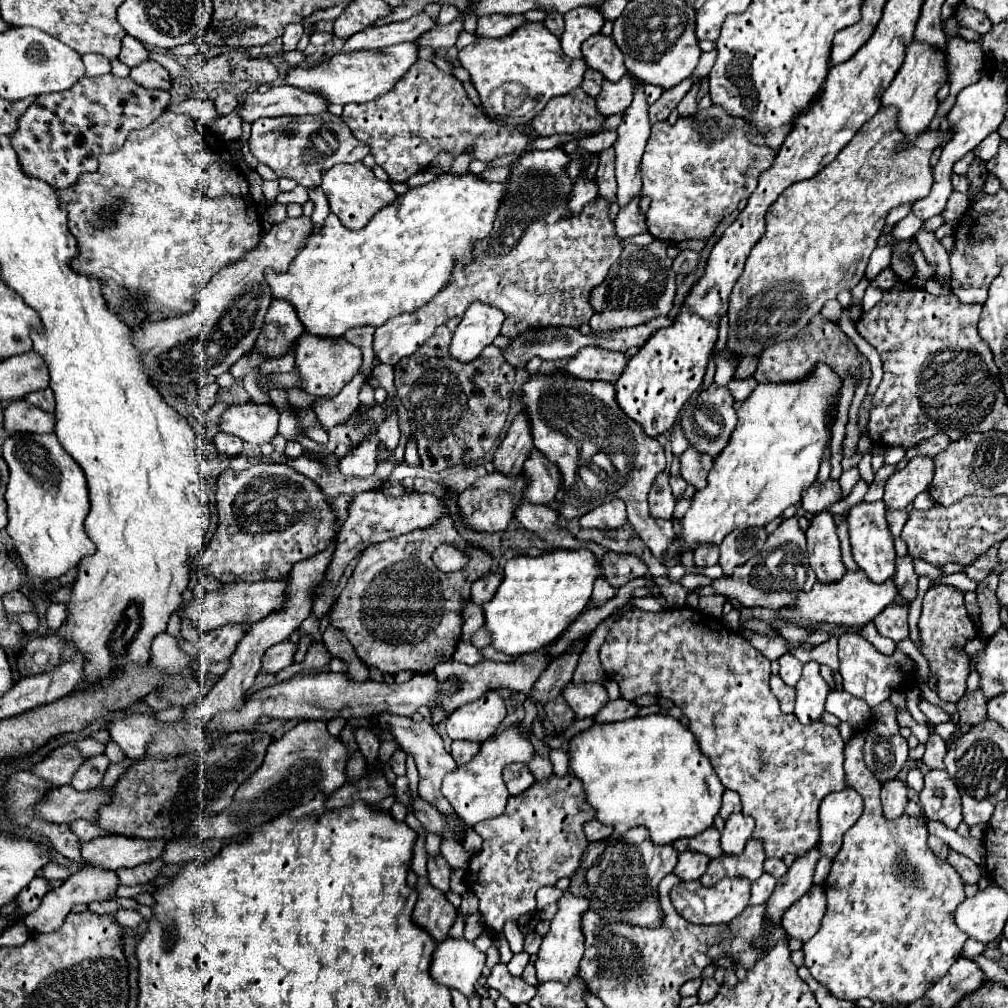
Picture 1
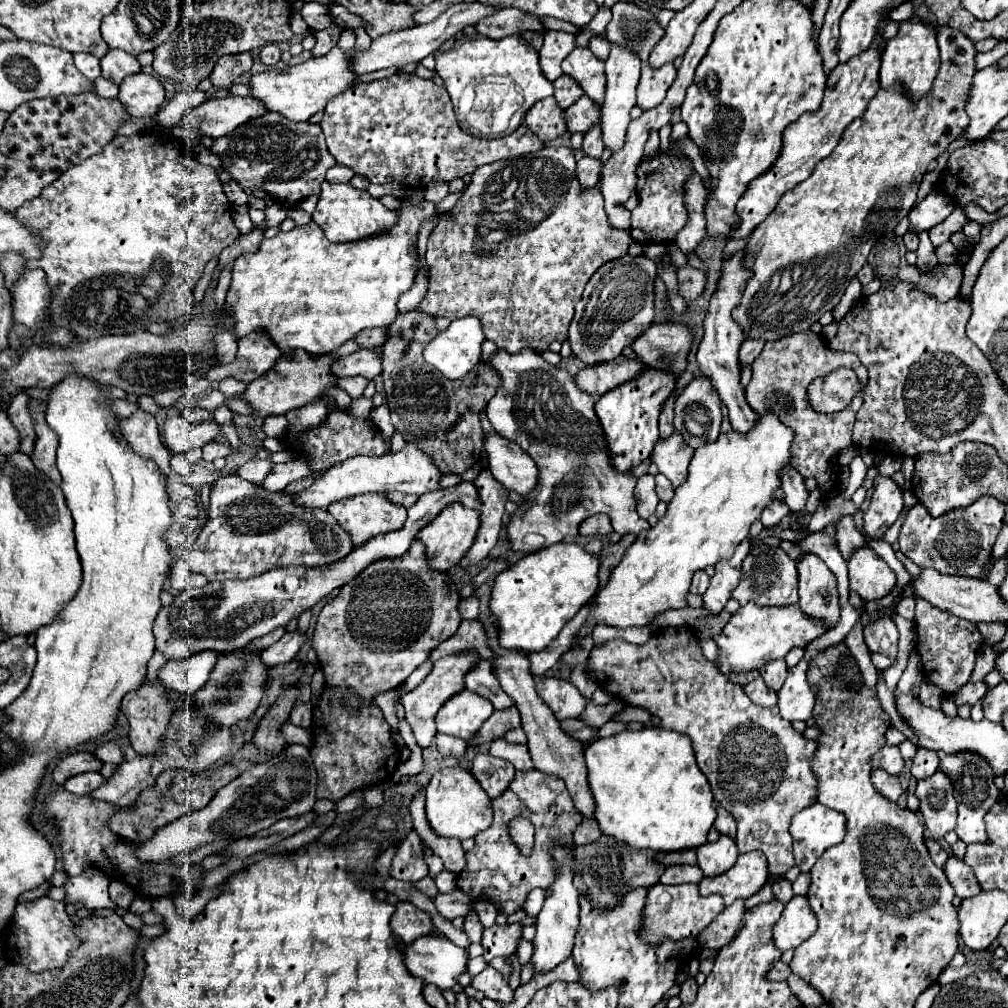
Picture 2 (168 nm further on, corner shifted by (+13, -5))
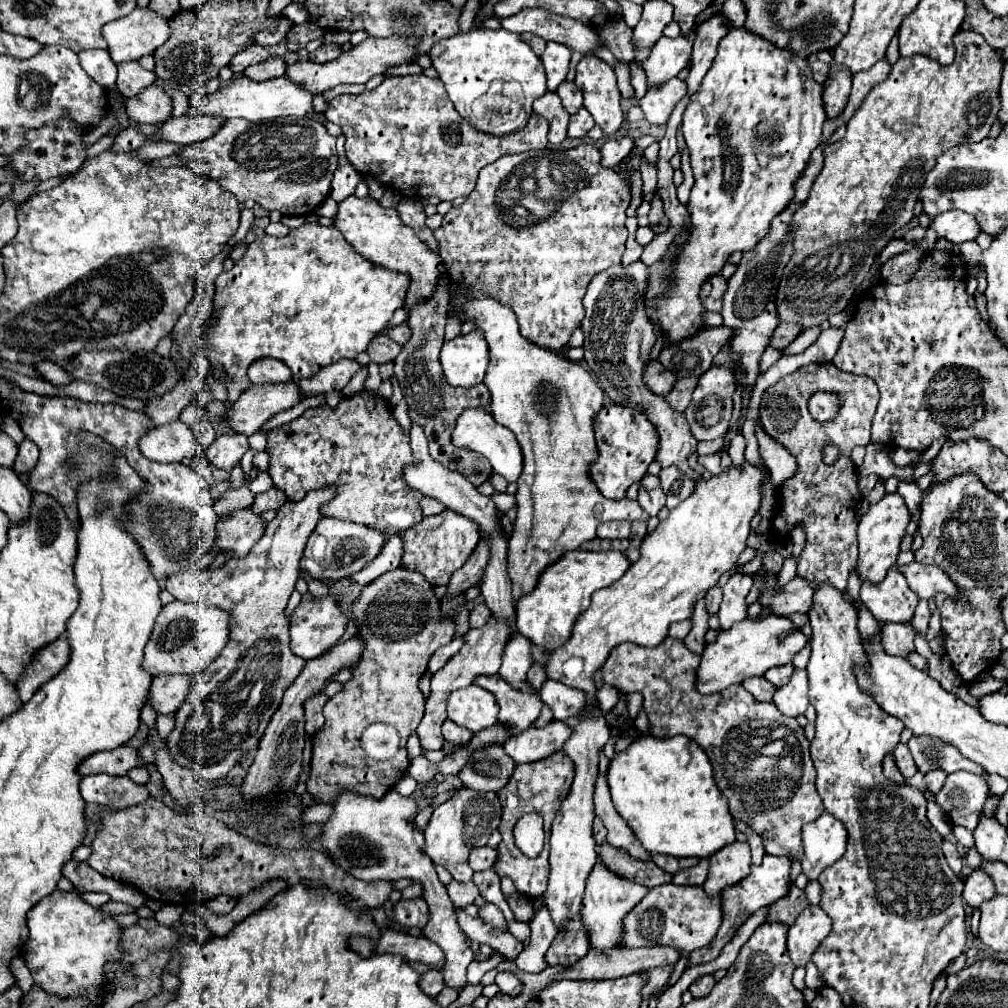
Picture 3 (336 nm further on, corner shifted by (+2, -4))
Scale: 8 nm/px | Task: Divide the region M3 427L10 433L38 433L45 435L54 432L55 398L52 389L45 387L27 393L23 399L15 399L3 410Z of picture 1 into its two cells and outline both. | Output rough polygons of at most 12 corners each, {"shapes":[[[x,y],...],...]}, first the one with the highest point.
{"shapes":[[[50,386],[27,393],[23,399],[55,414]],[[24,399],[3,410],[10,433],[54,432],[55,414]]]}

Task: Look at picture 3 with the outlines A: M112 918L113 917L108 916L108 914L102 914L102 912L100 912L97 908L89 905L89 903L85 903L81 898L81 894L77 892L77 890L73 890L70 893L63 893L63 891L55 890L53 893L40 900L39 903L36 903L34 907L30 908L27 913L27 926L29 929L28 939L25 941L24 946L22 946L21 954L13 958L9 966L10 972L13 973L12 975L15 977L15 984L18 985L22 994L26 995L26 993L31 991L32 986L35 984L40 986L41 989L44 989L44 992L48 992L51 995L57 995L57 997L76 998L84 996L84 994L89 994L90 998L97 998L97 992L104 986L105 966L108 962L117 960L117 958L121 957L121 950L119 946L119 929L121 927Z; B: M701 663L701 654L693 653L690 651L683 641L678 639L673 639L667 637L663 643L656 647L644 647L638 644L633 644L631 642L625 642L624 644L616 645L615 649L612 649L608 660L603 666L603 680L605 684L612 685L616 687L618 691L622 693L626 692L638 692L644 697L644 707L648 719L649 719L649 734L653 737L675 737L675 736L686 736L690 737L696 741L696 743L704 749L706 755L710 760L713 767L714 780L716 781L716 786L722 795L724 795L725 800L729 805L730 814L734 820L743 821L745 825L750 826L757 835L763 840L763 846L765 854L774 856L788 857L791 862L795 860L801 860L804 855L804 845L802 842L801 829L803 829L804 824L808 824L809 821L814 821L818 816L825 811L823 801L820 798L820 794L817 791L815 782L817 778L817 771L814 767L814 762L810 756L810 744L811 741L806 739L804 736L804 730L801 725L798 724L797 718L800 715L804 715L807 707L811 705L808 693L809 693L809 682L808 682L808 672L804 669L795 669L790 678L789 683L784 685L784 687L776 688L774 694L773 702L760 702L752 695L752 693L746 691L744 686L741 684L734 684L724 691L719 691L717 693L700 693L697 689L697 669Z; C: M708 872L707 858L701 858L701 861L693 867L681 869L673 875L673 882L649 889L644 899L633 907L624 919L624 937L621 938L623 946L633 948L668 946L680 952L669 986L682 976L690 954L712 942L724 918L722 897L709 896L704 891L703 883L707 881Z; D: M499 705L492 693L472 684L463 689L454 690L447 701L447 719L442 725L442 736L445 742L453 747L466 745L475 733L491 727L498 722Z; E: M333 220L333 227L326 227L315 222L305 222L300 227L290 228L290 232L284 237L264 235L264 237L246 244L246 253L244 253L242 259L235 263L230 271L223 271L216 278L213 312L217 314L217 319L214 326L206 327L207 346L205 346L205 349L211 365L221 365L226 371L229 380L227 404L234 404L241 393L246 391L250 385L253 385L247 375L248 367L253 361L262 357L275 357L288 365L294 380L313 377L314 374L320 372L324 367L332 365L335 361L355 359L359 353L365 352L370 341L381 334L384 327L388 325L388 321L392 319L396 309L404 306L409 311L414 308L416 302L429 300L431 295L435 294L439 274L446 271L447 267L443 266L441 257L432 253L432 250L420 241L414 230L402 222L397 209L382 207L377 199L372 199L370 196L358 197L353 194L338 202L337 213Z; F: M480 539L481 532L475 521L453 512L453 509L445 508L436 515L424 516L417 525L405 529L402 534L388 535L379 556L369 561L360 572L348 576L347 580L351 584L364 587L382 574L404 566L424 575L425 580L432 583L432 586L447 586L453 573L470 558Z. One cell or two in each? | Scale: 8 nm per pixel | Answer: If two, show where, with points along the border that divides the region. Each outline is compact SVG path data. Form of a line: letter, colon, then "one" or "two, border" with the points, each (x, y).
A: two, border (20, 954), (28, 969), (35, 983)
B: two, border (773, 701), (773, 704), (782, 712), (796, 718)
C: two, border (672, 882), (675, 884), (698, 884), (702, 886)
D: two, border (447, 718), (461, 726), (474, 733)
E: two, border (333, 227), (365, 258), (409, 275), (403, 305)
F: two, border (401, 534), (403, 539), (403, 553), (400, 558), (401, 565)

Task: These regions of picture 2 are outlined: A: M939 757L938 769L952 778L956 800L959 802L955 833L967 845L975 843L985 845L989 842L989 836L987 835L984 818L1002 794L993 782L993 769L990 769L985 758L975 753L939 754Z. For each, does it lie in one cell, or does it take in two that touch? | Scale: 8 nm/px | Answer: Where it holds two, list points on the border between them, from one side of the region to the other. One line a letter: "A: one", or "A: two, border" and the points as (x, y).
A: one

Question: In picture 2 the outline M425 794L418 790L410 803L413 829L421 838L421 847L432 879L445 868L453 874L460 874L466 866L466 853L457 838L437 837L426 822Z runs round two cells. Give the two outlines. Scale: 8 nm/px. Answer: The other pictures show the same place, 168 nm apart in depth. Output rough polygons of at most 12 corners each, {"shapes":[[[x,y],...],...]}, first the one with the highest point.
{"shapes":[[[424,791],[408,808],[413,829],[444,868],[458,875],[466,866],[457,838],[437,837],[426,822]],[[423,842],[421,847],[434,879],[444,869],[444,862]]]}

